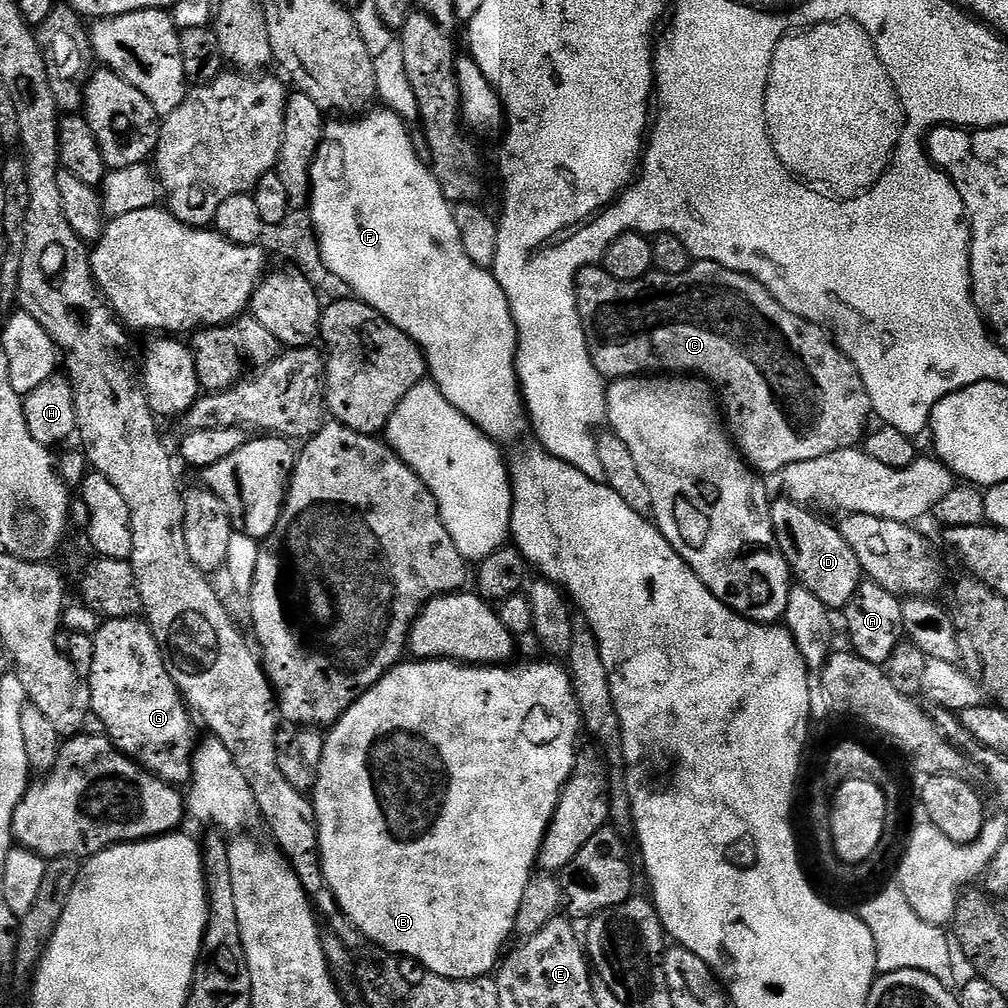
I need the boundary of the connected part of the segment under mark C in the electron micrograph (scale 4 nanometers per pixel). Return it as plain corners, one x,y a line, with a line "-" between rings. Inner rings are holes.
696,260
686,270
686,274
662,274
656,272
643,276
634,282
622,282
604,271
603,267
593,266
581,268
576,275
576,309
582,322
582,330
586,334
586,342
590,350
590,358
605,381
625,380
631,376
646,376
649,374
695,374
708,381
718,393
723,415
726,417
726,428
730,433
739,453
757,473
783,473
786,466
794,466
796,462
810,462
811,458
822,458
822,454
834,454
838,450
857,447
869,431
868,416
873,415
870,394
866,394
866,386
858,374
858,370
844,353
836,347
835,340
825,329
817,324
790,314
765,290
754,278
741,272
730,270
721,264
709,260

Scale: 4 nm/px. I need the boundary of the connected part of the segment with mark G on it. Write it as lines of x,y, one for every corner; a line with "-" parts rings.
125,616
121,620
104,620
92,636
93,668
87,682
92,699
91,715
100,719
103,731
112,745
140,767
173,786
184,786
192,778
192,754
198,747
198,735
192,725
193,713
164,665
164,655
152,633
152,627
143,619

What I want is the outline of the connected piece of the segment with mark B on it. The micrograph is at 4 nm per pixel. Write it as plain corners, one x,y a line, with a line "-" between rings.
548,658
543,659
536,660
533,664
513,663
511,666
469,666
450,660
421,660
411,662
412,664
401,662
385,674
370,691
362,694
362,698
355,700
350,706
350,710
346,710
346,714
342,714
342,718
331,725
330,731
327,733
327,735
329,734
328,741
325,742
324,749
320,752
320,768
318,764
314,803
318,838
320,839
320,865
324,868
324,877
328,887
331,888
334,898
340,909
346,914
346,918
350,918
352,925
364,935
365,941
372,943
373,940
378,947
385,948
388,952
397,952
400,956
409,956
410,959
417,960
431,975
445,976
451,980
476,980
479,976
488,976
501,963
502,953
505,951
504,943
510,938
513,939
516,930
516,915
518,906
522,902
522,890
526,890
529,880
534,875
544,835
560,801
560,791
564,789
564,783
570,779
576,768
578,751
576,739
582,736
582,721
576,705
576,695
572,689
572,677
563,663
553,662

